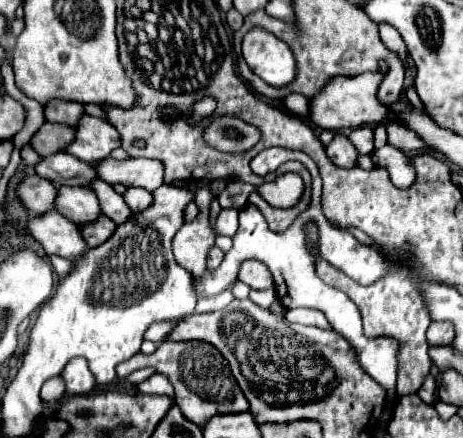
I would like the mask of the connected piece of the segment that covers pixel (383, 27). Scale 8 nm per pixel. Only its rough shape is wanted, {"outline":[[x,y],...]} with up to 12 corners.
{"outline":[[379,24],[383,44],[407,64],[407,46],[389,24]]}

